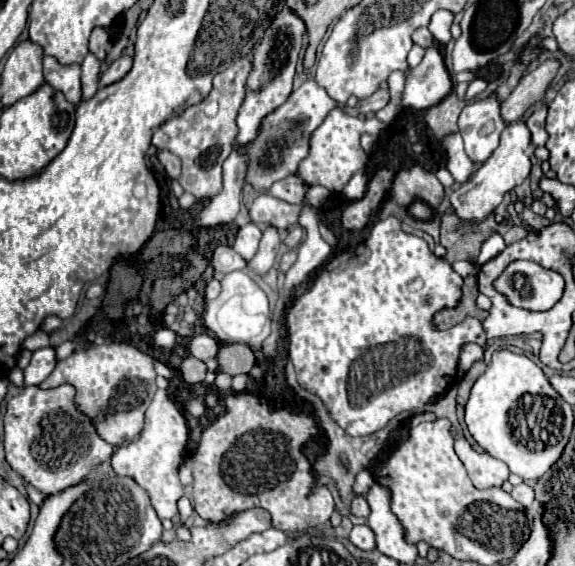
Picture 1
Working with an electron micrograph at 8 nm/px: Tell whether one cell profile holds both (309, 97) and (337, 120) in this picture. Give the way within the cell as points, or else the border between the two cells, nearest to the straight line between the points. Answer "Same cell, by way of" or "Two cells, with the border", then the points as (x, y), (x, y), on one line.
Two cells, with the border (297, 173), (299, 164), (309, 155), (309, 142), (313, 132), (321, 126), (329, 112), (333, 108), (349, 110)

